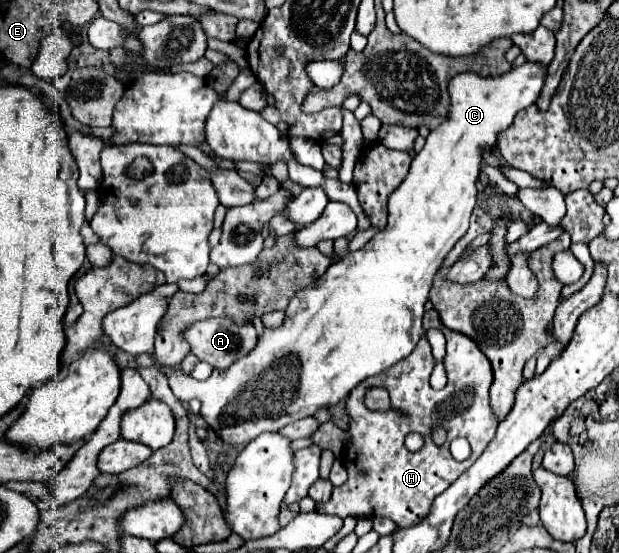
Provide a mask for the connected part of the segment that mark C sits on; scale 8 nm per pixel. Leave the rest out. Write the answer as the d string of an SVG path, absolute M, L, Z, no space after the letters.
M526 62L512 68L504 76L482 78L474 72L464 72L450 82L450 116L430 132L424 148L412 160L404 182L388 198L388 226L376 234L358 252L348 252L334 262L312 286L300 290L288 304L284 322L278 328L264 328L256 346L230 368L214 368L208 380L194 380L170 368L170 388L182 402L200 400L200 414L226 444L248 444L262 432L278 432L286 424L312 416L320 408L332 408L346 400L350 390L364 378L376 376L398 360L406 358L422 338L424 302L432 288L432 278L438 272L444 256L466 234L470 214L476 206L476 178L482 164L482 148L496 144L498 132L506 130L514 116L534 104L544 88L546 66Z

